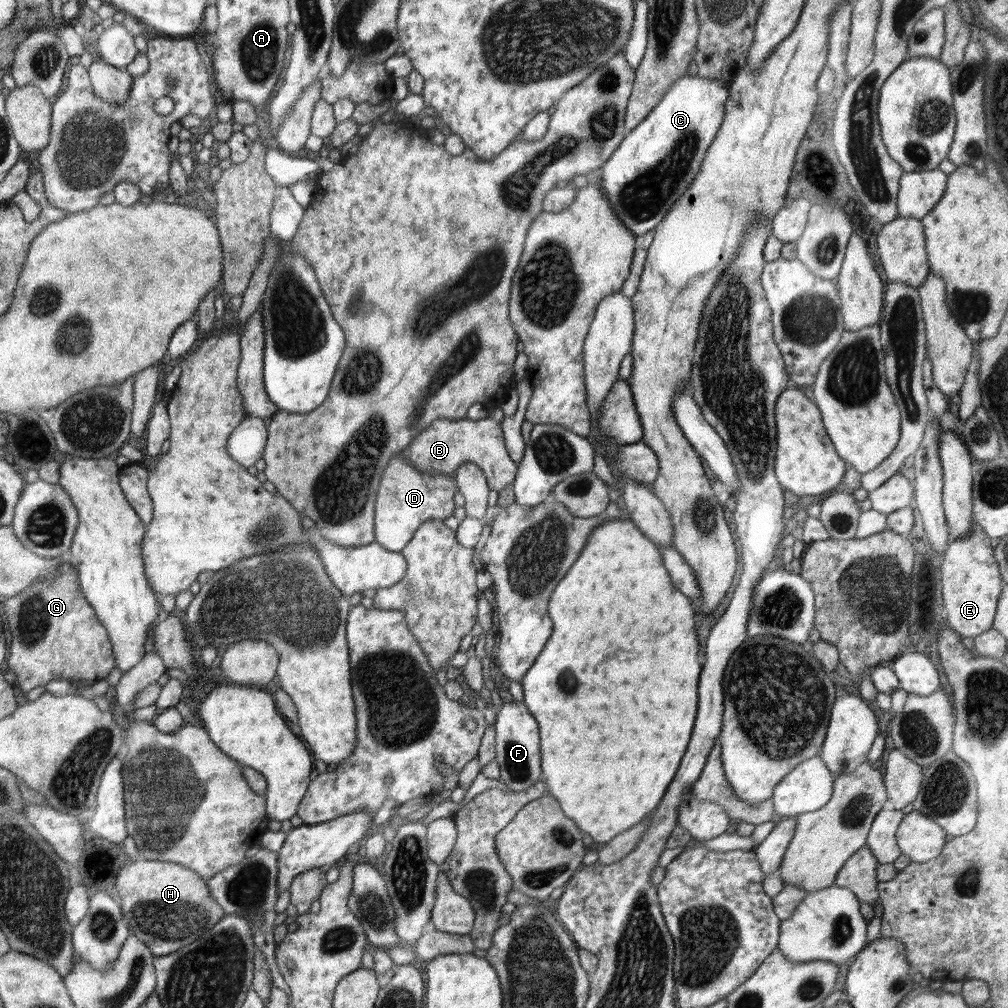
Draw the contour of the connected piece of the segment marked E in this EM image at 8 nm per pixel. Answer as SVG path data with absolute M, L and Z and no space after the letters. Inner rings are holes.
M976 522L971 526L970 534L964 538L954 539L945 547L944 558L940 570L942 581L942 600L947 610L945 622L961 637L974 638L987 630L992 629L993 620L997 611L997 602L1003 587L1003 580L994 556L994 549L990 545L990 538L985 530Z

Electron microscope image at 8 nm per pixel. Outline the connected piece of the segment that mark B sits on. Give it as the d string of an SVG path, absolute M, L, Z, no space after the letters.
M446 418L434 420L426 430L422 430L412 438L409 445L400 453L411 462L412 466L426 474L439 472L455 476L460 466L466 462L473 462L484 473L489 490L494 490L497 494L509 484L513 484L518 468L506 450L500 423L496 423L491 418L476 422L467 418L458 421Z

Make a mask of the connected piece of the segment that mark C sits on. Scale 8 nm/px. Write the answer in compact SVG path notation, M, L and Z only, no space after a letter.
M681 76L601 166L601 188L633 236L655 229L690 186L724 120L728 95L729 86L723 80Z

